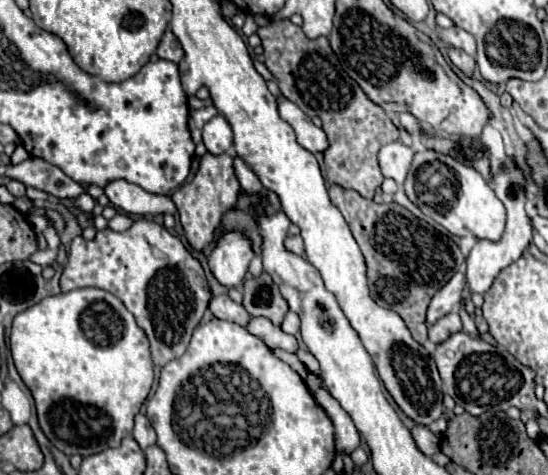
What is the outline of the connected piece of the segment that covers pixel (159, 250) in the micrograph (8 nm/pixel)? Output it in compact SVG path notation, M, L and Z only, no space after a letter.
M147 218L135 220L125 232L99 230L95 240L77 236L71 242L61 276L63 292L75 288L101 288L115 294L145 330L157 366L165 366L185 354L193 330L199 326L211 298L201 264L181 240Z

